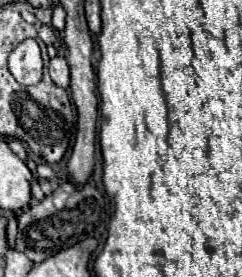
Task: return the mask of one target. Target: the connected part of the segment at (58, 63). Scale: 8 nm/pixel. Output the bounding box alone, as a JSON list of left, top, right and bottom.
[49,58,69,88]

